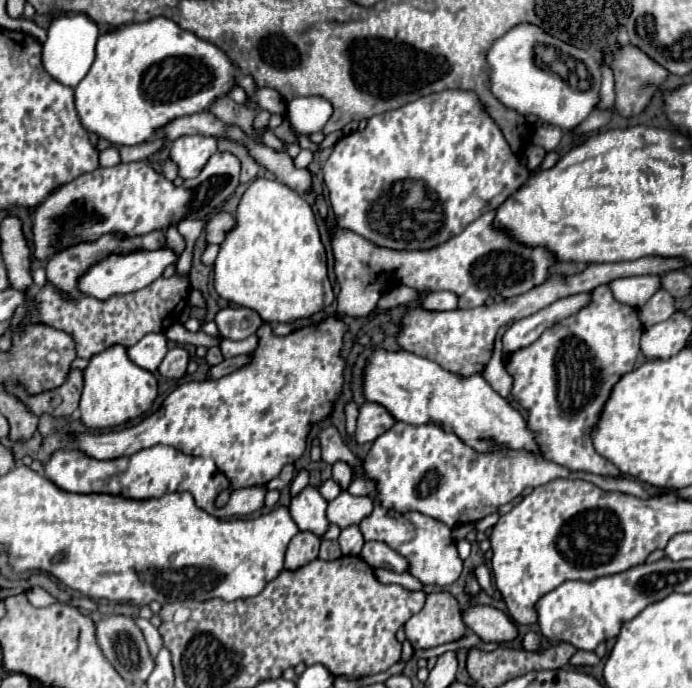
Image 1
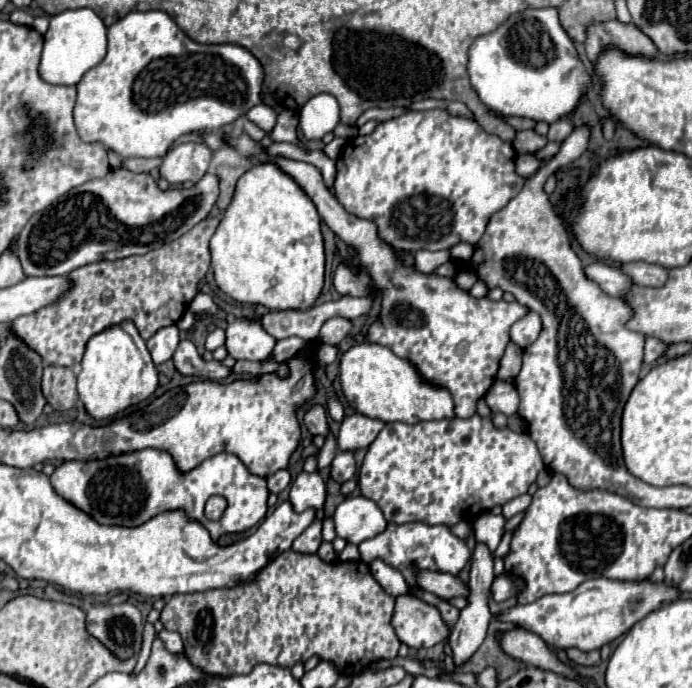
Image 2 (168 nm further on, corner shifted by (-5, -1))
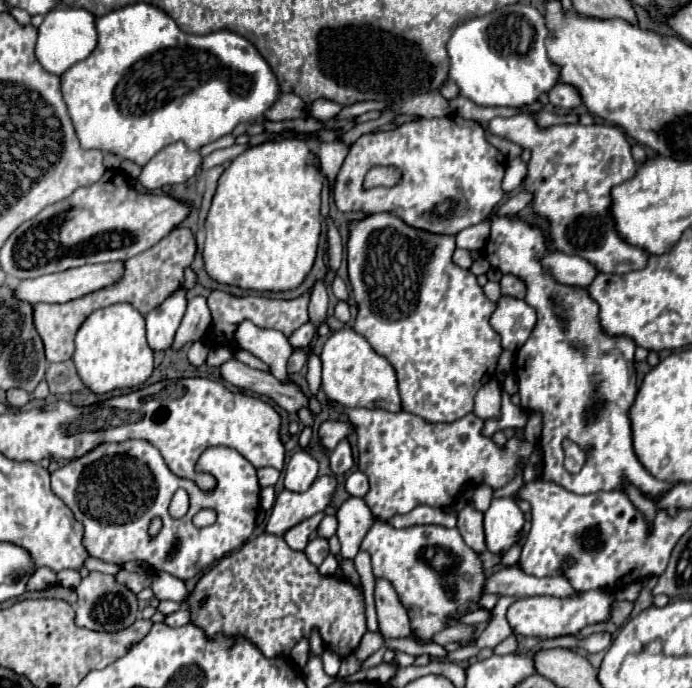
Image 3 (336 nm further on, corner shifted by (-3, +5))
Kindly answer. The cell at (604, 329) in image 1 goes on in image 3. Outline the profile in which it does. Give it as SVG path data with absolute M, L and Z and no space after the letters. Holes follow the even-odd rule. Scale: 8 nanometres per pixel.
M492 216L492 232L488 238L488 244L484 248L484 255L494 268L500 268L502 274L514 274L520 280L526 282L526 302L536 310L538 320L536 326L526 340L526 344L516 352L512 374L518 378L520 384L520 406L526 412L538 410L544 416L544 430L540 438L542 448L542 474L540 480L554 482L574 494L594 494L600 490L616 490L622 484L622 478L626 476L636 488L640 488L648 498L658 498L668 490L668 482L656 480L636 458L632 448L632 430L630 430L630 406L636 398L636 370L634 370L634 342L630 338L622 336L608 336L602 332L598 322L598 306L588 296L586 288L578 286L560 286L558 282L552 282L544 270L540 270L540 254L546 254L546 236L540 228L534 228L522 220L510 220ZM572 438L574 442L580 442L580 446L590 448L588 462L578 474L568 474L562 466L564 452L562 452L562 440Z

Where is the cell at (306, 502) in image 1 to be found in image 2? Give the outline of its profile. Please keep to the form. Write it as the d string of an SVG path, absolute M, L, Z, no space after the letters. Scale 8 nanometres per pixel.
M300 472L298 478L290 486L290 504L296 512L304 512L312 508L316 518L324 518L324 502L326 502L326 486L320 474Z

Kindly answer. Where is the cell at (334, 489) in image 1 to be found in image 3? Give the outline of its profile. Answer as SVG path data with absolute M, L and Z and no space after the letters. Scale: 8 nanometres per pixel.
M354 472L350 474L350 478L346 480L346 490L352 494L352 496L358 496L358 498L364 498L366 492L368 492L368 478L362 474L362 472Z

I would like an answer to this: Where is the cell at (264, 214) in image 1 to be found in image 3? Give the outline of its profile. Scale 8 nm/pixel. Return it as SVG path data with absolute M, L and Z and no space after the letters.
M284 138L244 150L230 162L218 180L216 194L206 218L204 268L220 284L240 286L258 292L286 292L302 284L310 272L320 240L320 194L324 174L318 156L304 140Z

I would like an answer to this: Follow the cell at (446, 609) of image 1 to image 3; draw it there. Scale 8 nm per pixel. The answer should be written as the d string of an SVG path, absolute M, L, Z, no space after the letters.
M376 578L374 602L378 612L378 630L384 638L408 638L408 612L396 598L392 584Z

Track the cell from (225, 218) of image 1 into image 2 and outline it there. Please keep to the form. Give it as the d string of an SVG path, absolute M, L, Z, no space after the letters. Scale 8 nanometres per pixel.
M210 216L158 250L120 260L98 260L72 270L66 276L72 288L62 292L60 300L16 318L12 334L38 352L46 364L68 368L82 362L86 344L92 336L114 324L130 320L136 324L140 336L148 340L160 328L176 324L186 312L186 304L190 306L192 298L198 294L198 282L210 266L208 244L218 222L218 218Z

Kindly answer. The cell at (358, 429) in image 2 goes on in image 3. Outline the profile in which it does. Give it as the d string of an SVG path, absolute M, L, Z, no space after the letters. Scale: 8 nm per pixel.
M322 422L320 428L318 428L318 436L320 436L320 442L326 450L334 450L336 444L346 438L350 432L354 432L354 428L348 424L348 422Z

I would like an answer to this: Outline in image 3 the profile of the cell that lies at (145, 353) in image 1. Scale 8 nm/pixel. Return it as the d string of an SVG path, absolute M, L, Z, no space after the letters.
M184 284L174 290L156 310L146 316L146 336L152 350L166 350L174 342L174 334L186 312L186 288Z

